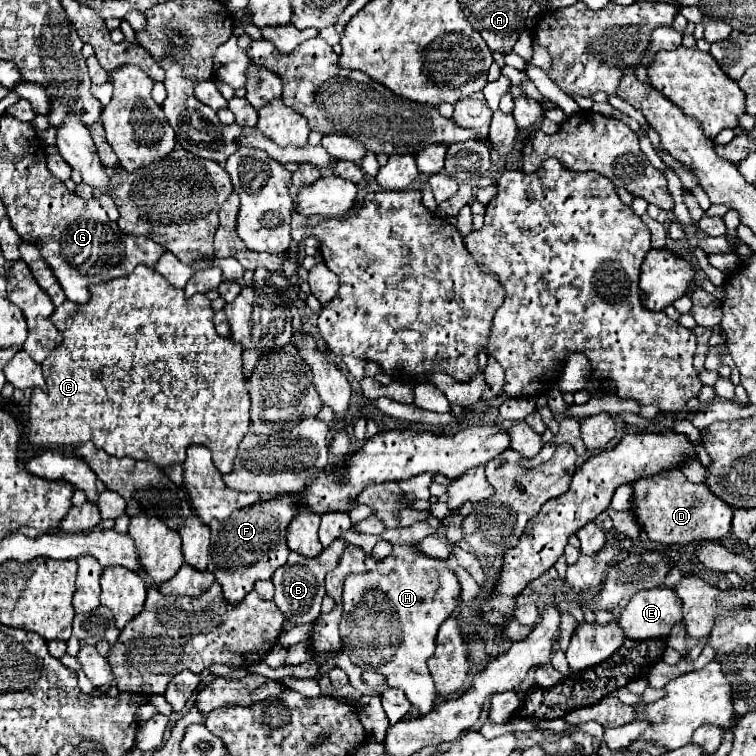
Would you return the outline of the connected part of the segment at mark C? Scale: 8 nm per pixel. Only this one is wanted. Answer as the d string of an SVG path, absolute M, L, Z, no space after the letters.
M137 266L131 276L115 278L111 282L95 284L91 286L91 300L87 304L73 304L65 300L61 306L55 308L51 322L57 326L57 330L63 334L63 342L47 356L43 366L43 376L47 382L47 392L41 392L39 388L33 390L31 404L29 404L29 442L37 446L79 446L87 440L91 440L99 450L105 450L107 454L115 458L133 458L133 460L151 460L155 466L163 468L169 464L183 464L185 450L191 444L203 444L213 454L215 468L221 470L221 474L227 474L233 470L233 460L237 454L239 442L249 432L249 392L243 376L243 360L241 360L241 346L235 344L231 338L223 338L215 332L213 326L213 310L211 302L205 294L195 294L189 300L185 298L183 290L173 288L159 272L147 270L147 266Z

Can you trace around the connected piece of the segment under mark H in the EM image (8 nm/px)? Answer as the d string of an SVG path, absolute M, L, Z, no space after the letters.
M393 544L393 550L387 558L377 562L377 568L349 574L343 586L343 616L339 622L343 650L349 654L351 662L361 670L377 670L385 674L387 686L401 688L407 700L421 712L427 714L435 706L435 684L427 670L427 658L435 650L435 636L443 620L447 620L459 604L461 584L455 572L447 566L445 560L425 556L415 548L415 544Z

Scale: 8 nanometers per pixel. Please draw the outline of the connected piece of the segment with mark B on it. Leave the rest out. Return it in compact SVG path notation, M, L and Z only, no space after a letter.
M337 538L327 546L317 558L303 558L299 554L289 554L289 560L285 566L275 570L275 604L281 610L281 614L293 624L311 624L321 614L321 600L325 596L325 574L335 568L339 562L339 556L343 554L347 542Z

